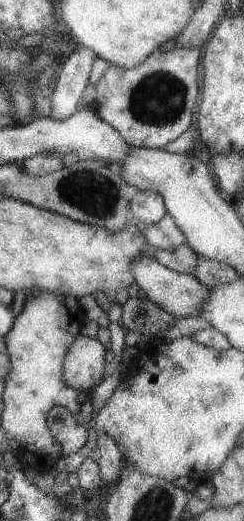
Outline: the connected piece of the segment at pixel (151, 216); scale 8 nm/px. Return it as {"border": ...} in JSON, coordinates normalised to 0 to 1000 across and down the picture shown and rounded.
{"border":[[[570,365],[529,388],[545,424],[586,430],[639,430],[684,411],[680,393],[660,372],[619,365]]]}

